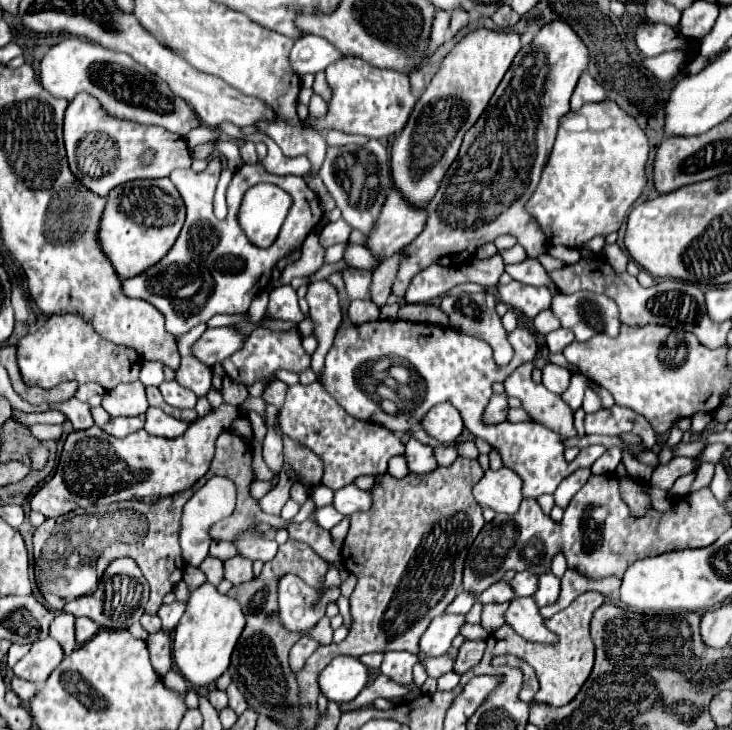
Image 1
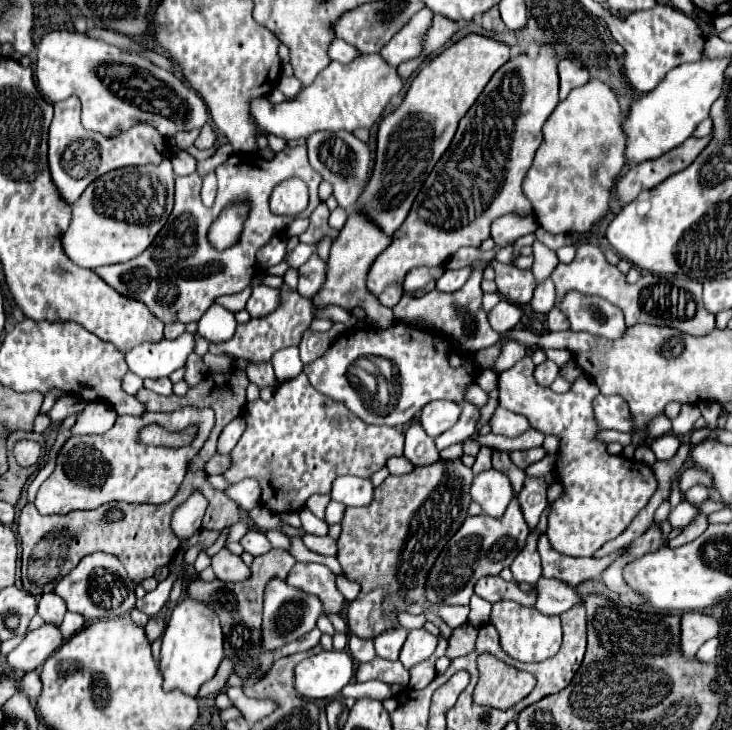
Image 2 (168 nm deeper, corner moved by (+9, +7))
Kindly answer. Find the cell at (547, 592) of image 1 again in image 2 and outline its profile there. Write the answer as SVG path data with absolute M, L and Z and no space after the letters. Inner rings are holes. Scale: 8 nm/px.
M542 577L538 581L536 589L538 589L536 609L542 609L542 613L560 615L560 613L572 609L574 605L582 605L584 603L584 599L570 585L562 583L558 579Z

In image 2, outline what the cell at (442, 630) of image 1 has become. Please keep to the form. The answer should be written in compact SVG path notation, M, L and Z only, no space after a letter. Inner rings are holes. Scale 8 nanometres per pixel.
M412 629L408 633L408 639L406 639L402 651L400 651L402 665L406 669L410 669L410 667L414 667L414 665L430 659L432 653L434 653L434 649L436 649L436 643L438 643L436 635L424 631L424 629Z

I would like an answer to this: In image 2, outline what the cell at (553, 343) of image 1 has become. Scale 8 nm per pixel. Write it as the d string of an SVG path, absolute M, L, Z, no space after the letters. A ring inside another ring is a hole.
M556 307L556 309L552 309L548 313L548 329L550 331L566 331L566 329L570 329L570 323L568 323L568 319L566 319L562 309Z

